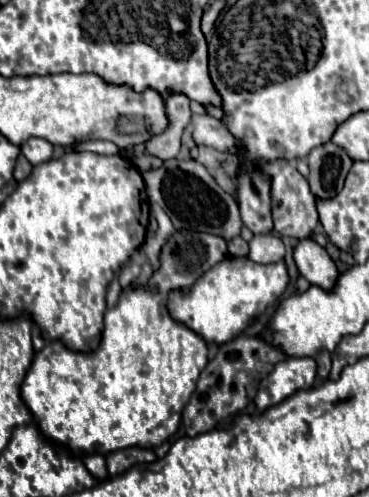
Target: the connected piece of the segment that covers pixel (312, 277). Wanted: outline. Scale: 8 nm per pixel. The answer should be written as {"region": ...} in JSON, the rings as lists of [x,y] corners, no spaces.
{"region":[[[313,238],[299,240],[293,250],[293,258],[299,268],[299,274],[305,276],[311,284],[321,286],[325,290],[335,284],[339,276],[335,262],[329,258],[327,250],[321,248]]]}

